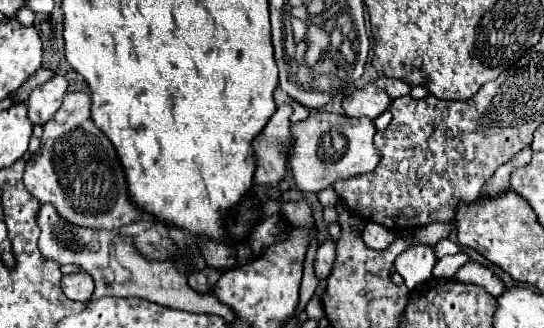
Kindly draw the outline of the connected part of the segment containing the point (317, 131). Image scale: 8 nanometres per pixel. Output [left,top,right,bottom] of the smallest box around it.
[288,111,380,193]

